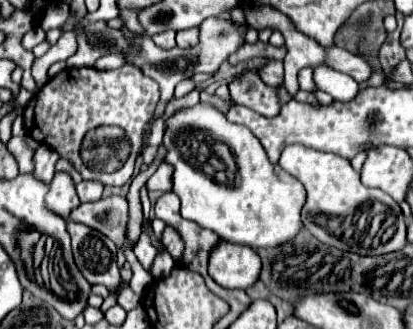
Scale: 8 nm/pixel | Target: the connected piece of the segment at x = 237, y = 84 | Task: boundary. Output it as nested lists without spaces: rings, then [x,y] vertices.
[[[245,71],[233,79],[229,83],[229,93],[235,105],[249,107],[263,117],[277,117],[281,111],[277,87],[265,85],[255,71]]]

